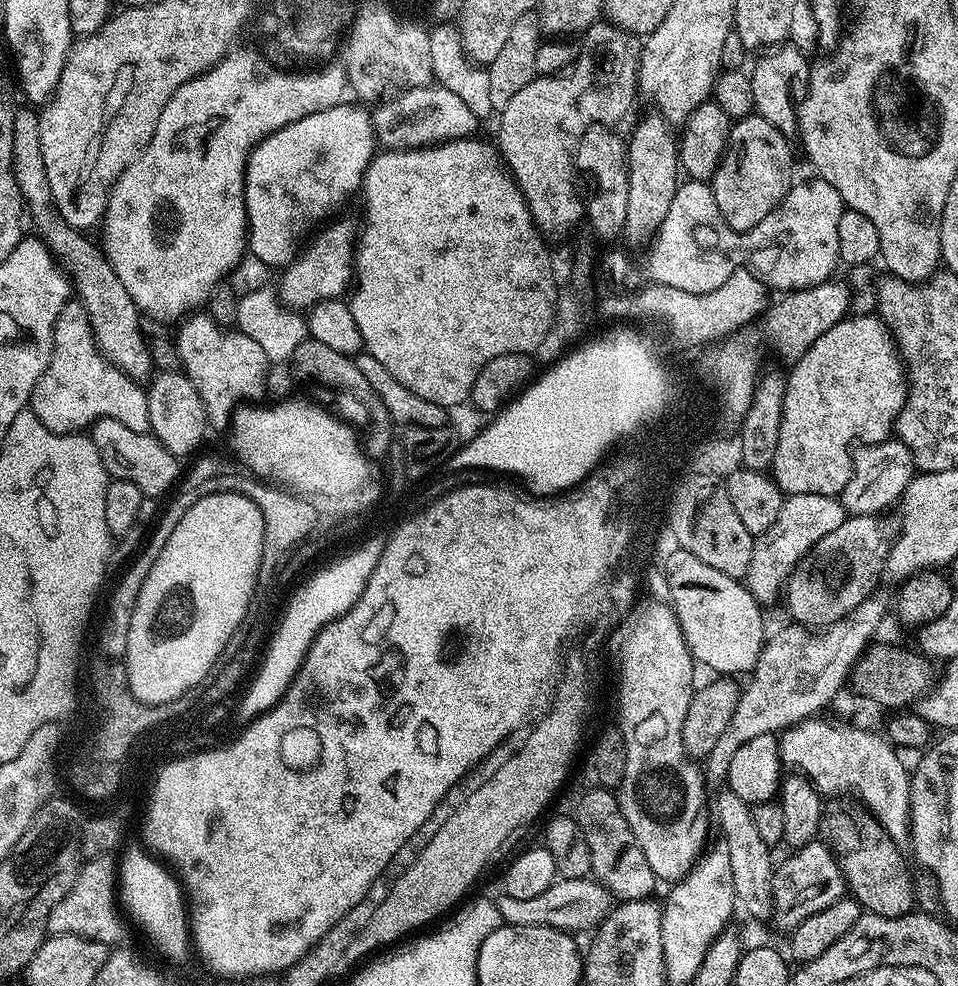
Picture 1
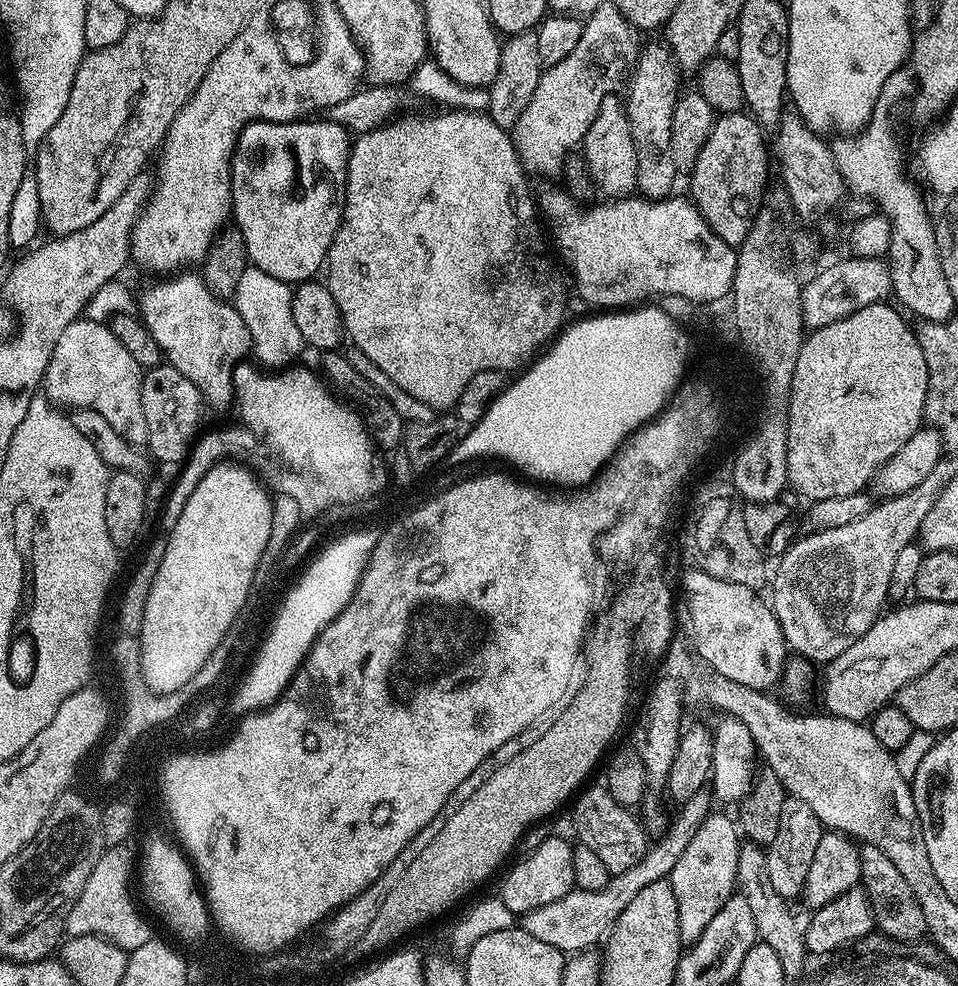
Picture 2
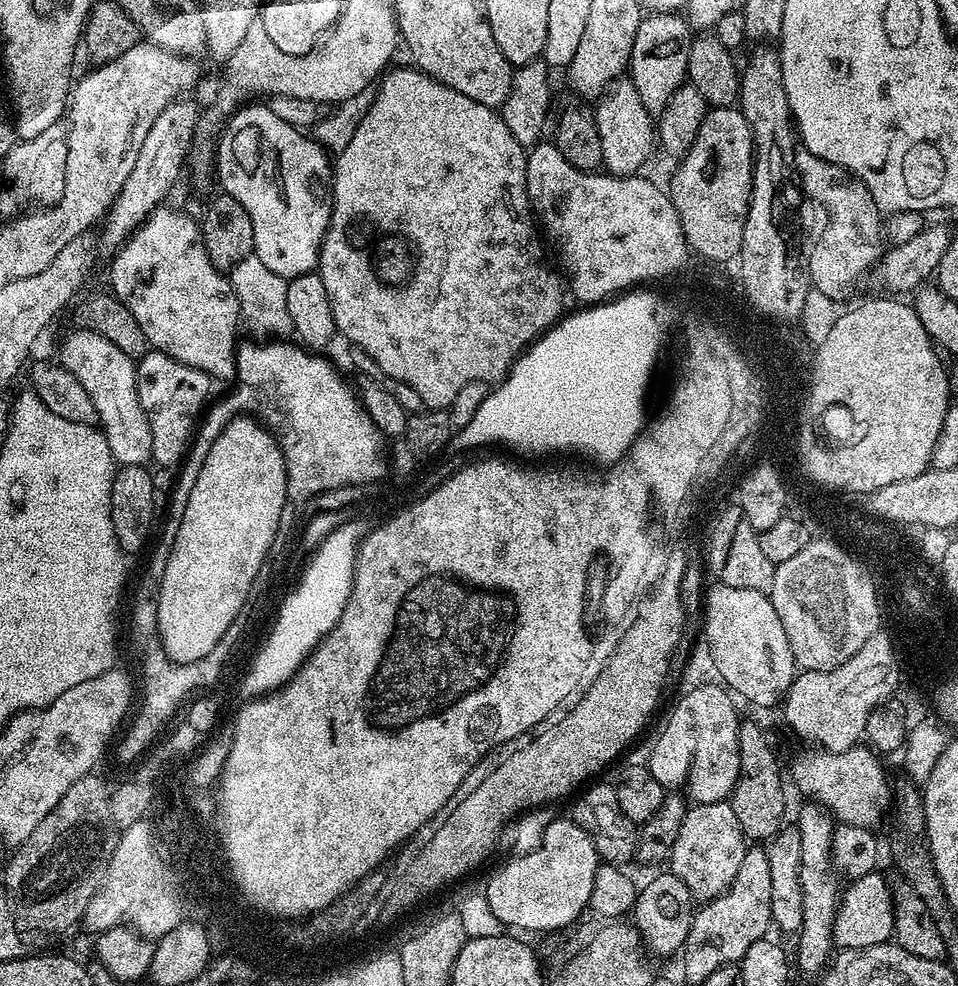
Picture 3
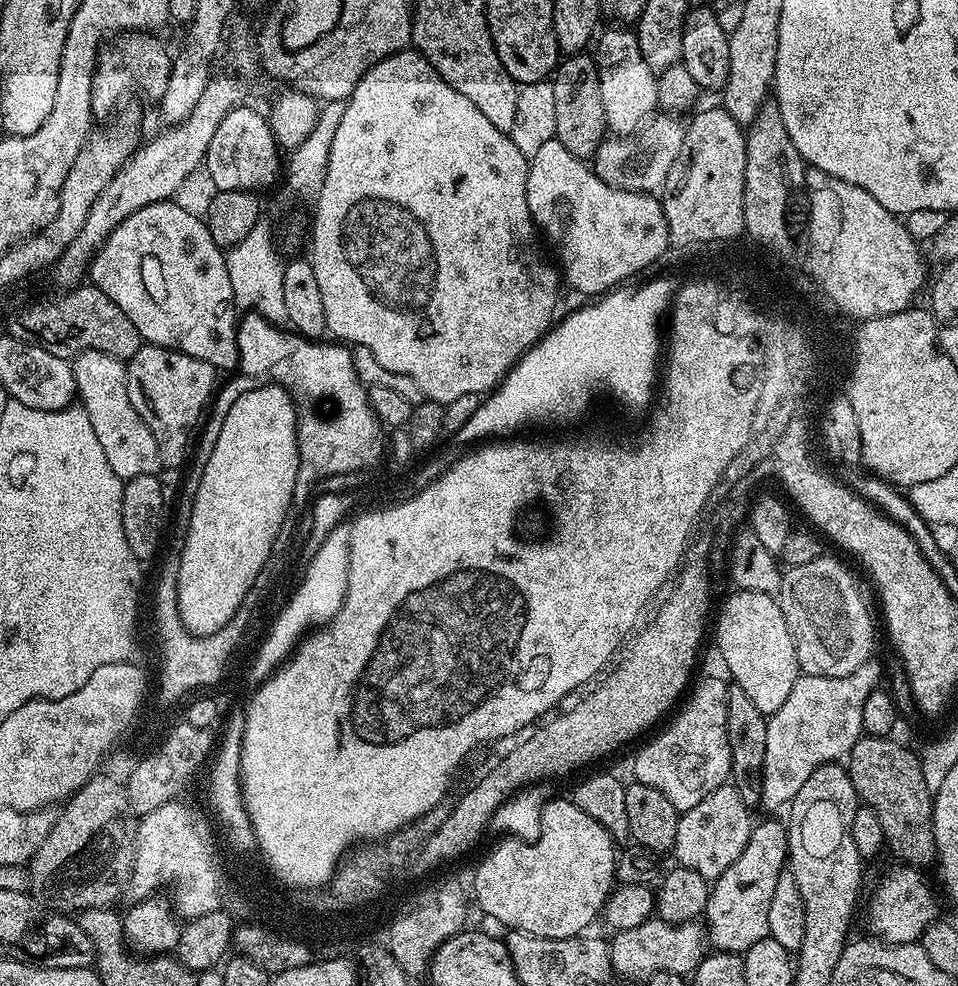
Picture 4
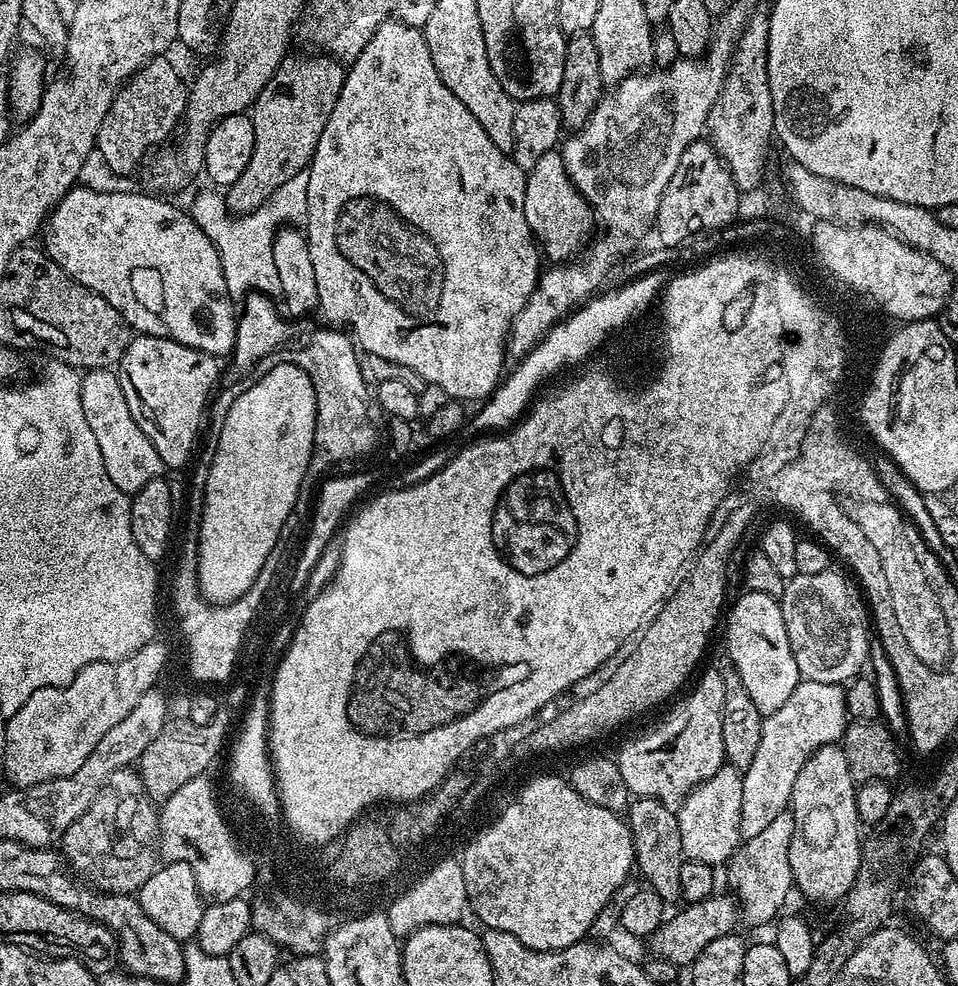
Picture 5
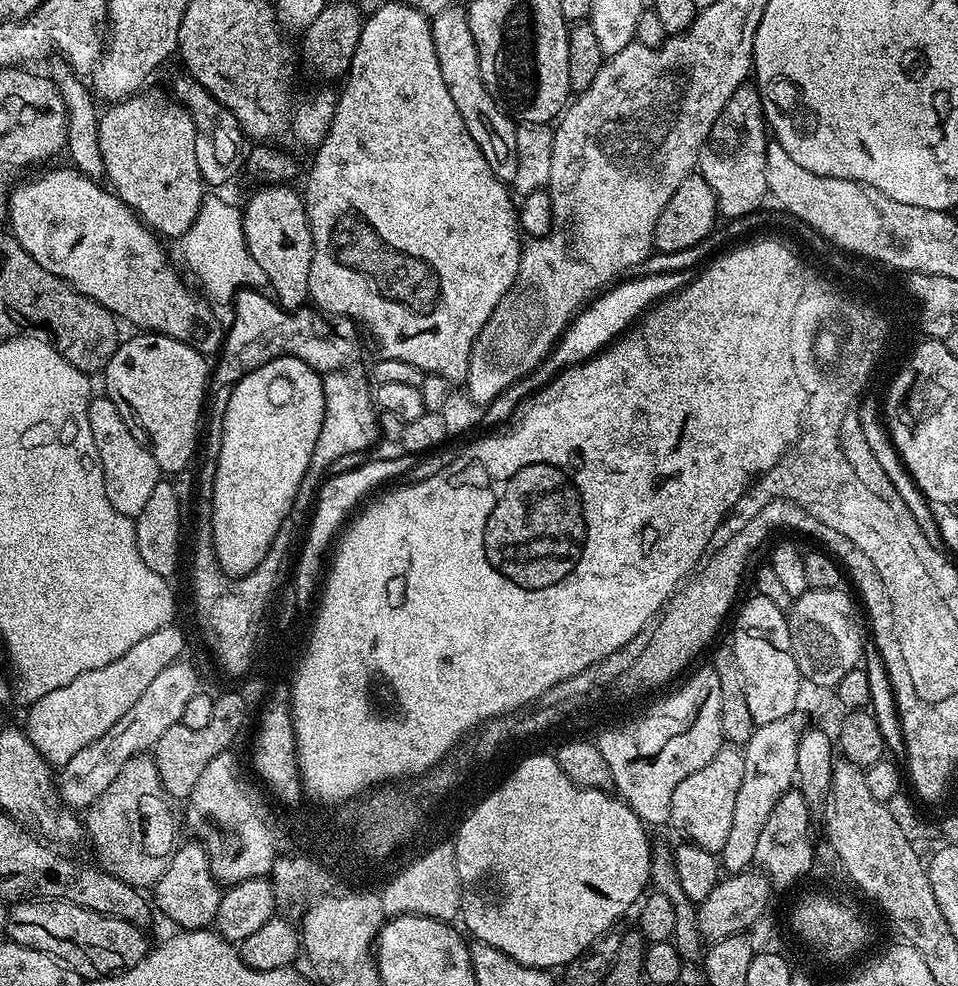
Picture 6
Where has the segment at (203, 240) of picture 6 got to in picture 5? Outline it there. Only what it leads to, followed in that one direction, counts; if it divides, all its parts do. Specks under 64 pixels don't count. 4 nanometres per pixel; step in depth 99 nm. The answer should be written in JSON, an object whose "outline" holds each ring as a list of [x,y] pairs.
{"outline":[[[307,171],[294,174],[290,182],[282,182],[274,194],[258,210],[236,214],[228,211],[223,195],[216,192],[200,192],[192,200],[190,215],[201,230],[214,242],[218,258],[222,262],[222,274],[226,278],[228,296],[234,302],[243,301],[249,292],[260,292],[269,298],[279,297],[282,281],[274,267],[274,238],[285,226],[300,226],[308,219],[306,202]]]}

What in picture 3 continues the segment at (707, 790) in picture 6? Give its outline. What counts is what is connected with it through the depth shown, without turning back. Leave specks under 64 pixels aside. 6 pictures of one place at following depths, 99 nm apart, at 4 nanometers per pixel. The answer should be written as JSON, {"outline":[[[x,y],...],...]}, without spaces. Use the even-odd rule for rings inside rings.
{"outline":[[[719,800],[709,804],[692,804],[682,818],[677,840],[670,855],[670,870],[690,890],[693,901],[707,902],[718,898],[734,882],[738,866],[746,851],[746,837],[738,826],[731,803]],[[672,862],[672,864],[671,864]]]}

